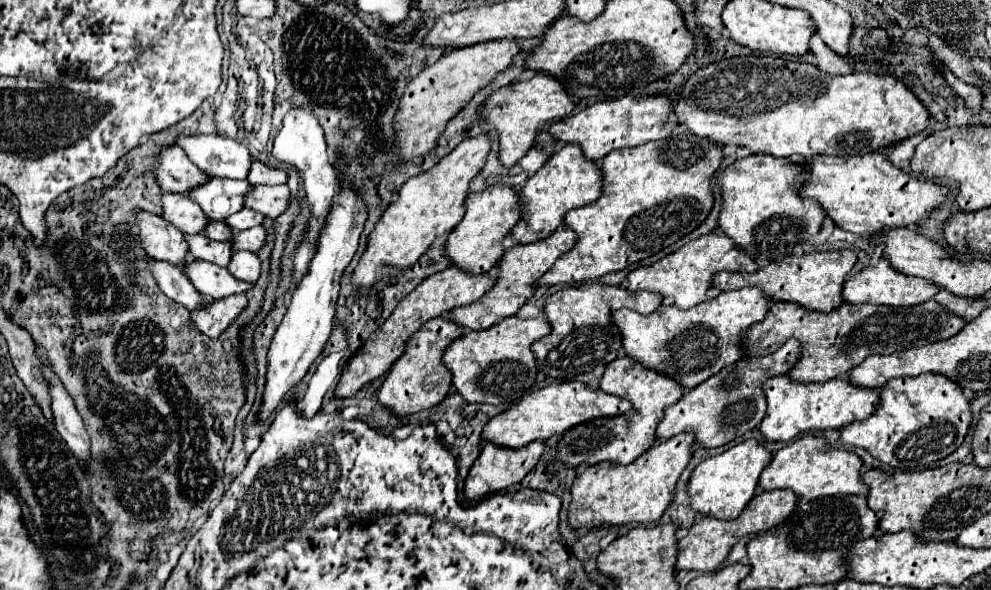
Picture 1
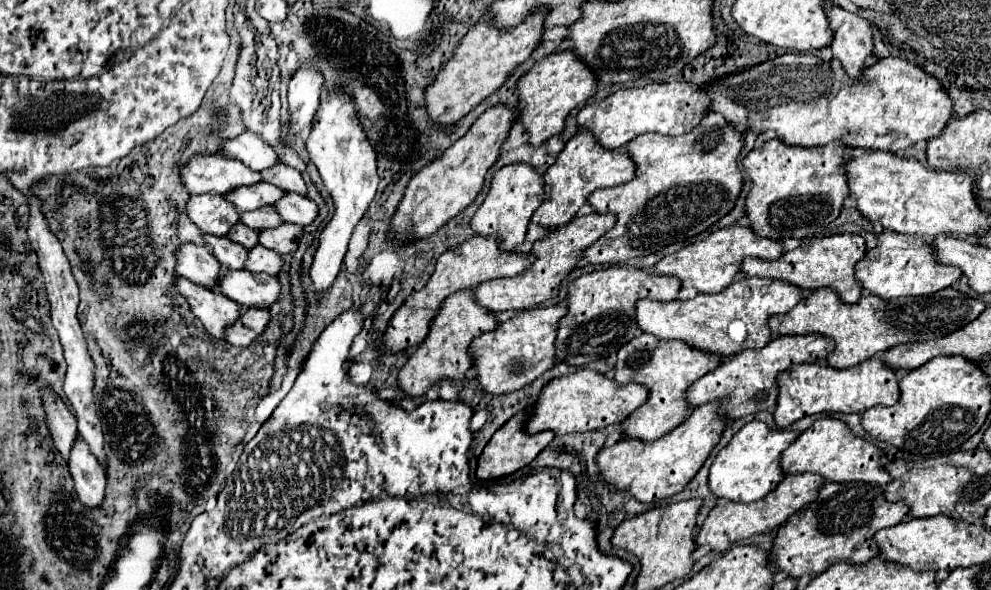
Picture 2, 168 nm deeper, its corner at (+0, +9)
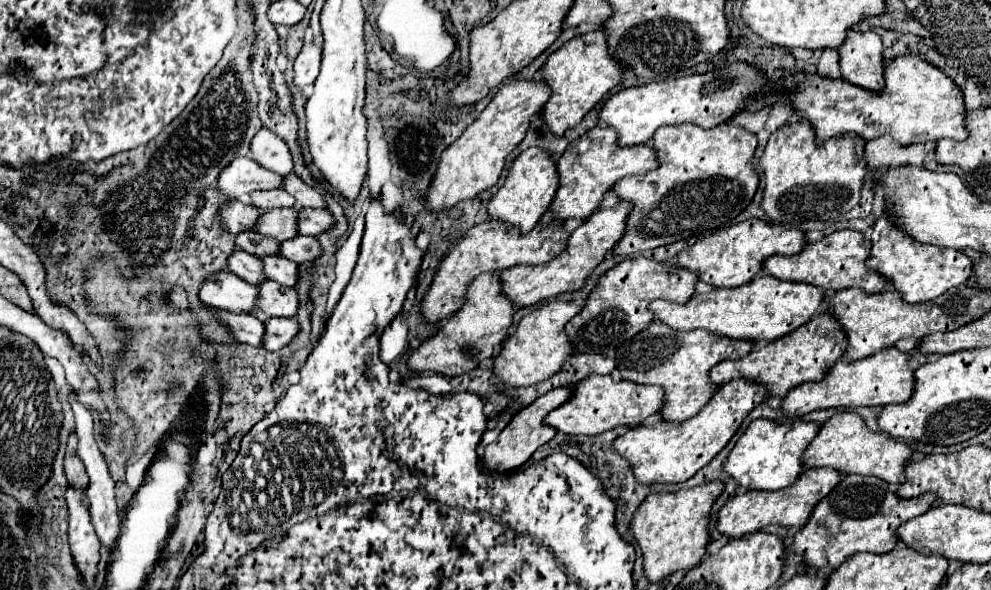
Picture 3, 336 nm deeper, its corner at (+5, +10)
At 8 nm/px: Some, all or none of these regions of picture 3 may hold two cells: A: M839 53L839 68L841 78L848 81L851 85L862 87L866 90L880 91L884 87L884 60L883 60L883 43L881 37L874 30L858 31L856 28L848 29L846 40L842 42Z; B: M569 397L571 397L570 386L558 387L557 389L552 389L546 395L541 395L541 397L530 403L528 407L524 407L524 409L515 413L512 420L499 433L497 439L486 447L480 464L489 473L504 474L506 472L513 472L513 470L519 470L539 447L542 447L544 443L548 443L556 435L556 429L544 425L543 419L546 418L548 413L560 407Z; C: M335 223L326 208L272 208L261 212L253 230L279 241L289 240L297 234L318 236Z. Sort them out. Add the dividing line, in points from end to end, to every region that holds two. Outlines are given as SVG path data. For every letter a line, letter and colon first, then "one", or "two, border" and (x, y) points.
A: one
B: one
C: two, border (292, 208), (297, 212), (296, 229), (298, 233)

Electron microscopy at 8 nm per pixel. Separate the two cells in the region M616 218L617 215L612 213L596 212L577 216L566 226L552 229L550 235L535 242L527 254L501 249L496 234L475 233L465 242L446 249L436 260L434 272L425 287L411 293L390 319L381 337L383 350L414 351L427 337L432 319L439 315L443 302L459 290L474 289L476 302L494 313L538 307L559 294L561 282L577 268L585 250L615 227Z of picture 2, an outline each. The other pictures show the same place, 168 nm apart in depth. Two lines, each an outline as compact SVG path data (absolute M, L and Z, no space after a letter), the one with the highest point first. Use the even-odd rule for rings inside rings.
M595 212L589 216L577 216L566 226L552 229L549 236L534 243L530 253L536 260L532 266L516 276L483 282L474 289L476 302L494 313L504 310L524 311L538 307L541 303L557 296L561 282L577 268L583 259L585 250L615 227L616 218L617 215L612 213L598 214Z
M474 234L465 242L446 249L439 259L433 274L421 290L413 292L406 298L405 304L395 311L390 319L386 332L382 335L383 350L391 352L412 352L425 340L429 333L432 319L439 315L441 306L448 296L459 290L476 289L483 282L510 277L520 274L535 262L532 253L518 254L517 252L501 249L496 234Z

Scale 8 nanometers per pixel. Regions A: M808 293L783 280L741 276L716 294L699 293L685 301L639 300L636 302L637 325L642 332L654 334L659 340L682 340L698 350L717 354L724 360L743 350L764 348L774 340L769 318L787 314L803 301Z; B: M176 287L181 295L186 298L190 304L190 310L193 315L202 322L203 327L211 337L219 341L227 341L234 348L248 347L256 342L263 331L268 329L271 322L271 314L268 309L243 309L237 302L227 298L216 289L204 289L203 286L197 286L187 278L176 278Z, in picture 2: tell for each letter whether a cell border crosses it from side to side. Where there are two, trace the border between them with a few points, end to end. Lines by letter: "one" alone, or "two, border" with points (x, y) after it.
A: one
B: two, border (245, 309), (241, 316), (225, 332), (226, 340)

